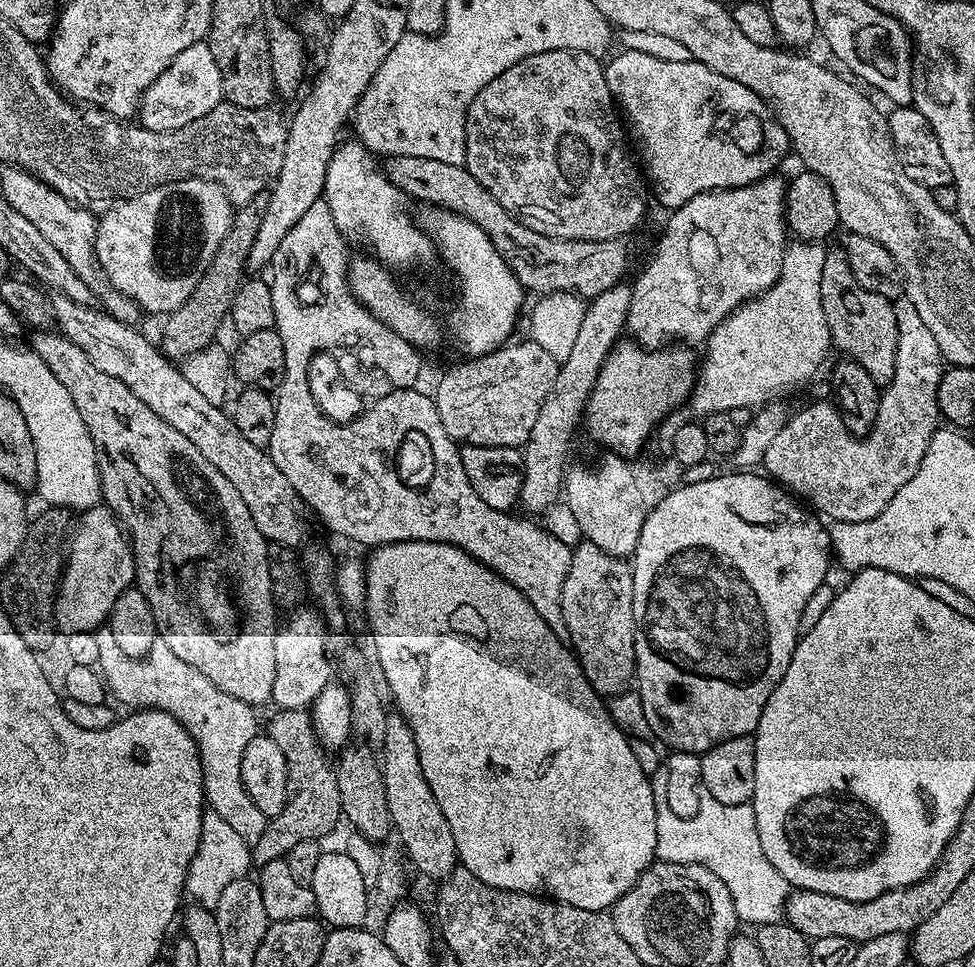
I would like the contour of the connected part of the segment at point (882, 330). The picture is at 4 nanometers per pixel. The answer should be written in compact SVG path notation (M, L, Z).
M827 251L826 266L822 268L822 310L826 314L828 329L832 335L835 351L840 351L849 360L856 360L874 378L878 386L886 386L894 378L894 366L898 354L898 318L896 306L893 301L882 298L882 294L874 294L866 290L858 282L858 278L852 273L852 267L848 264L847 251Z

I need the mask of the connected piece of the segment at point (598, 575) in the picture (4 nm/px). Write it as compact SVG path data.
M581 543L572 553L572 565L562 588L562 614L566 618L570 647L592 689L602 698L620 696L629 691L636 679L638 633L632 601L632 574L625 561L606 554L598 546Z

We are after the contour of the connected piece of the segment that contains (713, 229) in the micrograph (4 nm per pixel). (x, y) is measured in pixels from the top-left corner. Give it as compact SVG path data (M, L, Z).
M776 174L763 176L762 179L756 180L753 184L747 184L741 188L721 188L718 192L703 192L698 194L698 198L686 202L681 208L675 209L669 215L672 217L669 218L668 225L665 226L664 233L660 236L653 264L645 270L642 276L637 278L636 284L633 283L631 285L632 297L630 298L630 310L628 311L626 328L641 345L660 346L665 342L671 341L668 340L671 336L677 336L680 339L677 341L683 342L688 346L703 345L716 327L723 324L724 320L732 312L742 307L747 300L752 300L755 296L761 296L768 288L776 285L776 280L779 278L782 270L784 250L790 240L790 233L786 227L786 184L785 181L780 181L778 177L779 175Z

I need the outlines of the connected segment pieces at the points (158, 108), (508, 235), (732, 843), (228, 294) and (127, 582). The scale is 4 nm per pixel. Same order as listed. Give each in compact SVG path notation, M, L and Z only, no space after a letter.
M201 42L194 46L186 46L174 62L140 98L138 109L139 127L155 132L178 130L214 110L224 100L222 90L222 74L218 74L218 66L214 62L214 54L210 54L207 43Z
M390 156L383 161L382 171L384 177L403 192L405 197L412 199L413 196L416 200L425 200L425 205L456 212L478 225L488 235L490 242L494 242L498 254L502 254L502 258L508 263L510 270L518 278L518 282L529 293L536 292L535 294L543 297L552 292L571 292L581 298L593 298L621 283L628 272L628 248L624 245L623 239L559 240L538 234L525 226L521 220L511 216L494 198L494 194L490 194L490 190L486 190L486 186L482 186L482 182L478 182L478 178L474 178L474 174L468 172L464 164L437 162L432 158Z
M701 791L693 816L679 816L664 798L656 801L656 856L666 862L701 864L706 866L730 890L737 921L751 926L779 924L784 920L784 903L790 895L790 885L762 854L758 842L758 826L751 803L726 806L710 793Z
M257 198L239 205L233 211L232 225L222 238L222 246L214 254L210 266L204 271L204 276L198 282L194 294L182 302L182 306L175 308L173 312L167 313L164 324L164 337L158 340L159 347L165 356L173 362L183 361L185 356L194 354L198 350L208 347L217 339L216 331L220 323L229 319L234 294L240 289L242 275L246 270L248 254L254 246L254 238L258 238L258 226L262 226L262 218L266 214L267 199Z
M107 507L89 508L83 513L80 521L75 521L66 544L64 571L60 574L60 583L56 594L54 615L56 627L61 633L95 632L107 621L114 610L114 602L126 591L133 587L136 579L136 563L132 557L131 543L126 539L126 532L118 523L117 517L108 511Z

